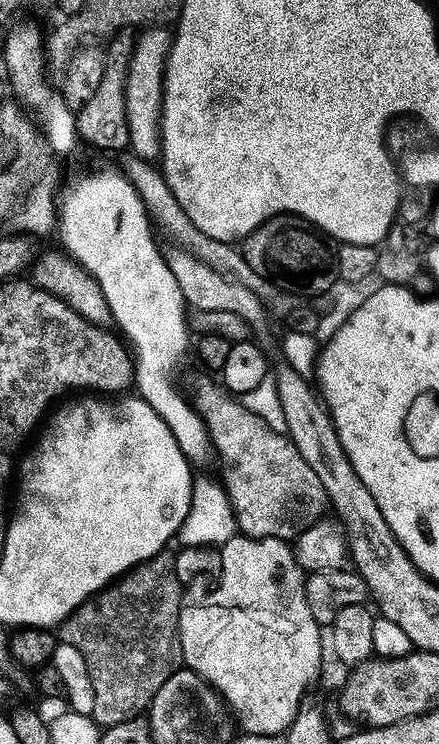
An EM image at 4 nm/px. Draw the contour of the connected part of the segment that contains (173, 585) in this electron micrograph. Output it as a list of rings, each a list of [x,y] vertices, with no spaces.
[[[171,551],[159,552],[149,560],[135,564],[123,576],[112,581],[107,588],[90,599],[82,601],[58,626],[61,641],[86,658],[90,682],[94,682],[94,710],[92,719],[104,728],[118,722],[139,717],[152,703],[154,694],[162,690],[162,682],[182,667],[184,655],[180,645],[180,590],[182,583],[175,572],[175,555]]]

